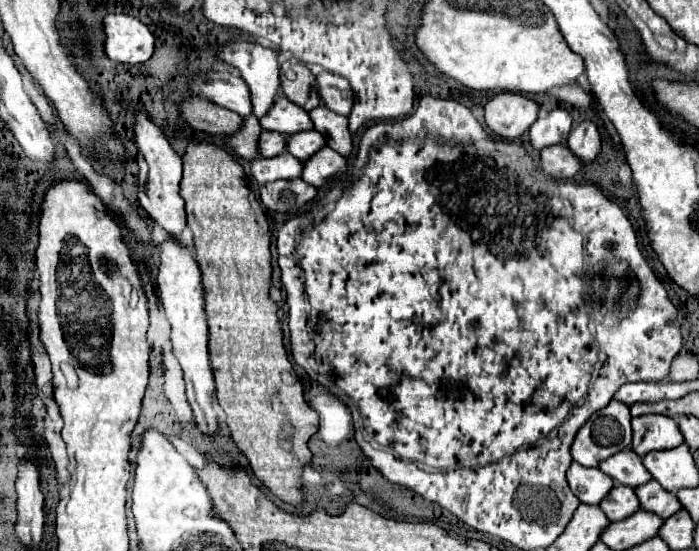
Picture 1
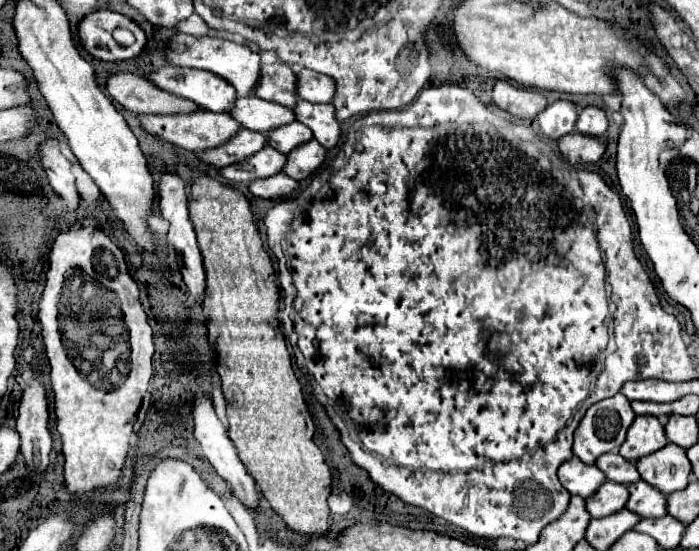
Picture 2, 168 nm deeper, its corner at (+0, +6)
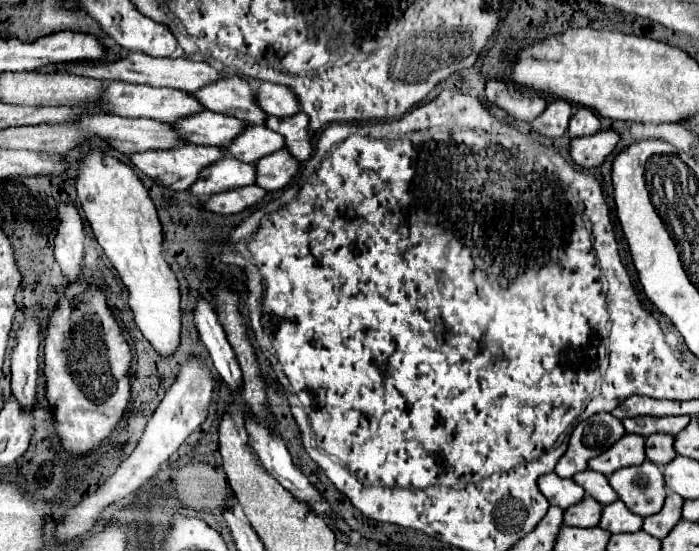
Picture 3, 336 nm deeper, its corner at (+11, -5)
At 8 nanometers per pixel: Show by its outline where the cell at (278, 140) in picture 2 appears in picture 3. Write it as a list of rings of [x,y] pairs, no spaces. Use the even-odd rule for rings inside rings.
[[[246,124],[246,128],[224,146],[224,154],[236,158],[240,162],[254,164],[260,156],[268,156],[268,152],[276,152],[284,148],[284,138],[278,132],[272,132],[264,126]]]

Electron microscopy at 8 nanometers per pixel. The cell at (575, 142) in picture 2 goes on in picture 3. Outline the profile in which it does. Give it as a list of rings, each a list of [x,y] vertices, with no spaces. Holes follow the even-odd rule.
[[[600,130],[592,136],[572,140],[570,154],[578,166],[594,168],[606,160],[606,156],[616,148],[618,140],[620,134],[616,130]]]

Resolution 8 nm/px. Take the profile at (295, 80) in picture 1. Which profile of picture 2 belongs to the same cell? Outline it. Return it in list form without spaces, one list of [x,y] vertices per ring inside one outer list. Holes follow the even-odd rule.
[[[287,63],[263,65],[255,95],[265,101],[275,101],[285,107],[295,107],[299,103],[295,83],[297,83],[295,73]]]

